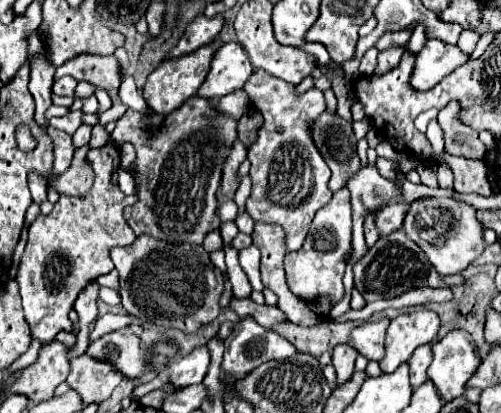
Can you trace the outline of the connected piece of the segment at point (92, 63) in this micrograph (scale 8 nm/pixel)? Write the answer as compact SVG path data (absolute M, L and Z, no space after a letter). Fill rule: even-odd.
M81 53L73 59L69 59L65 65L57 67L55 77L71 75L77 81L87 81L95 85L97 89L105 89L113 101L111 109L107 111L107 123L117 121L123 117L127 107L121 103L117 91L121 85L121 65L115 55L89 55Z

